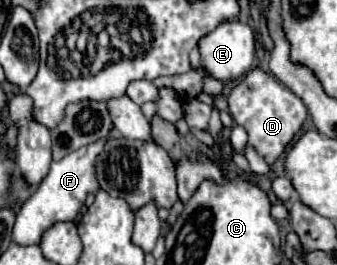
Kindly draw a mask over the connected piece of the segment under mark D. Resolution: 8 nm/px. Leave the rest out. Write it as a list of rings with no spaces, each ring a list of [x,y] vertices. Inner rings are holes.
[[[260,67],[244,75],[244,79],[230,91],[228,107],[234,123],[242,125],[248,131],[248,143],[272,165],[300,131],[302,123],[308,117],[308,109],[286,85],[276,81],[272,75]]]

